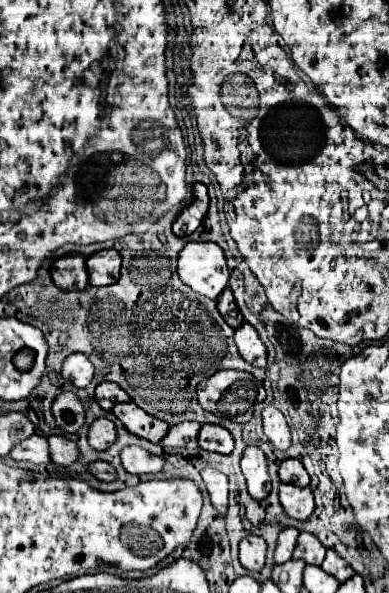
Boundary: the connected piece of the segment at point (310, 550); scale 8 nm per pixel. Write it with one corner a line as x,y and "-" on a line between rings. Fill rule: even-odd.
301,531
299,537
297,537
297,547
293,551
293,557
295,559
305,559
311,565
321,565
323,559
325,559
325,551
327,549
321,545
321,541
315,535
311,535
307,531

